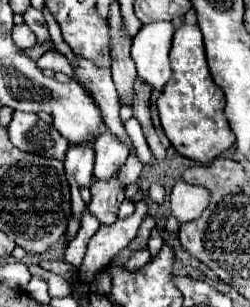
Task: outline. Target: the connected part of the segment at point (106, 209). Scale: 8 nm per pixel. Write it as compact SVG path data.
M113 177L111 181L95 181L89 189L91 189L91 203L87 205L87 209L91 211L91 215L95 215L101 225L115 223L119 205L125 199L125 189L117 181L117 177Z

